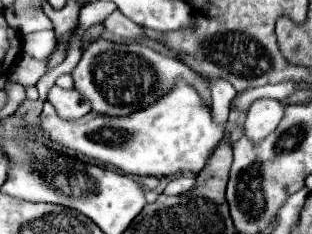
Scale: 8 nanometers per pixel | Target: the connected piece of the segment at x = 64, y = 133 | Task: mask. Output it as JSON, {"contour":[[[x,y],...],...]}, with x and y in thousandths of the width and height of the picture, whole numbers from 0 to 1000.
{"contour":[[[571,355],[538,406],[513,415],[494,449],[397,500],[346,500],[321,483],[276,483],[256,509],[199,509],[147,432],[128,483],[128,551],[167,611],[276,662],[288,688],[378,714],[410,748],[558,748],[577,731],[641,739],[660,679],[718,585],[718,543],[692,534],[673,500],[673,457],[647,440],[635,397]]]}

